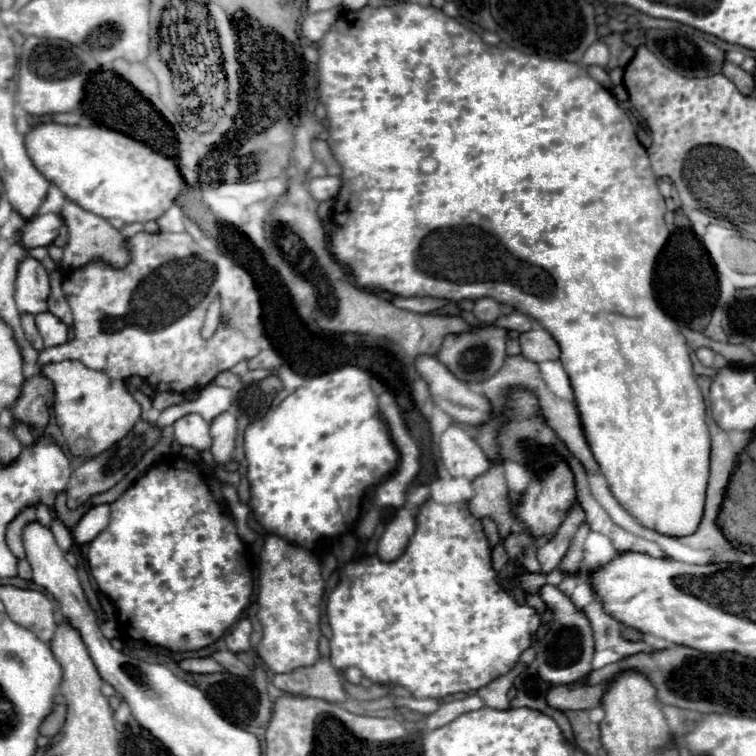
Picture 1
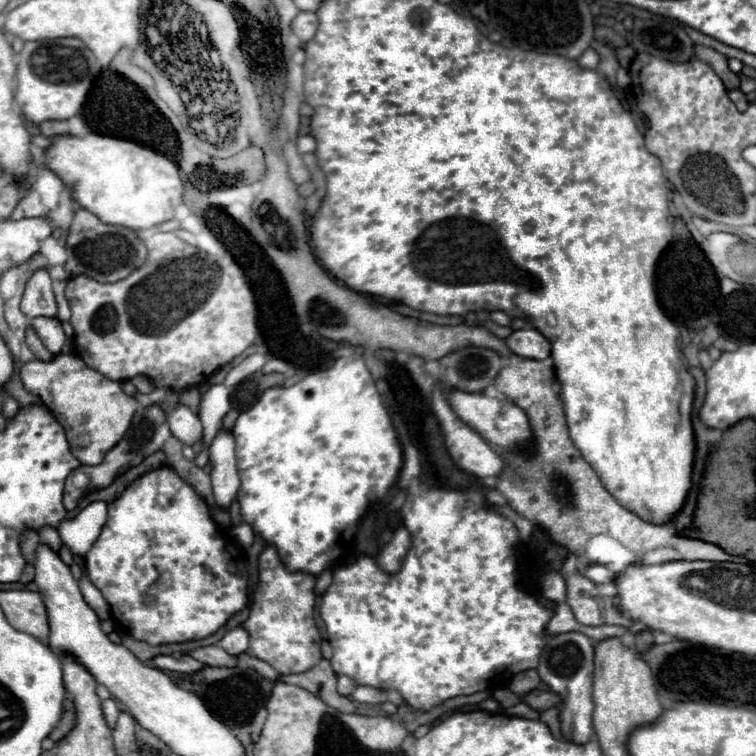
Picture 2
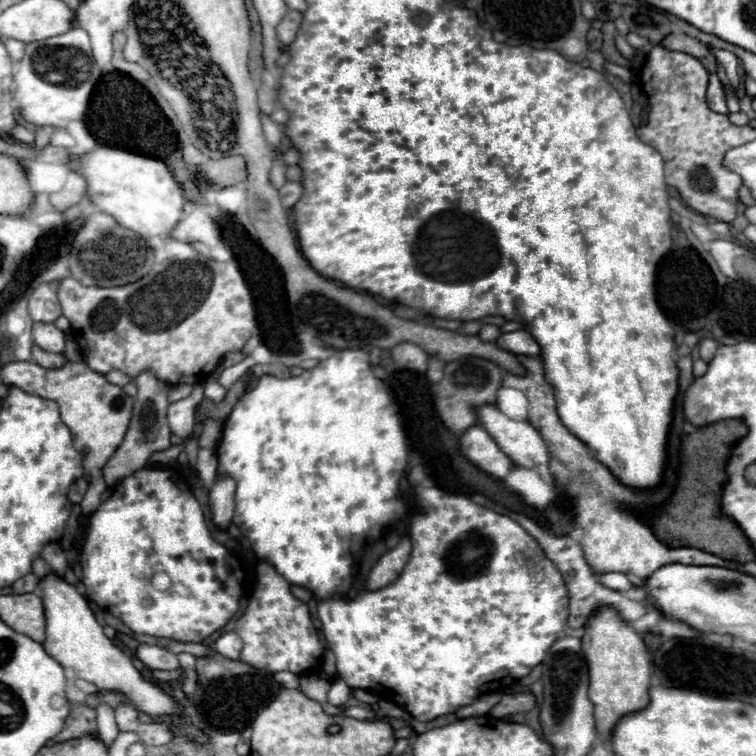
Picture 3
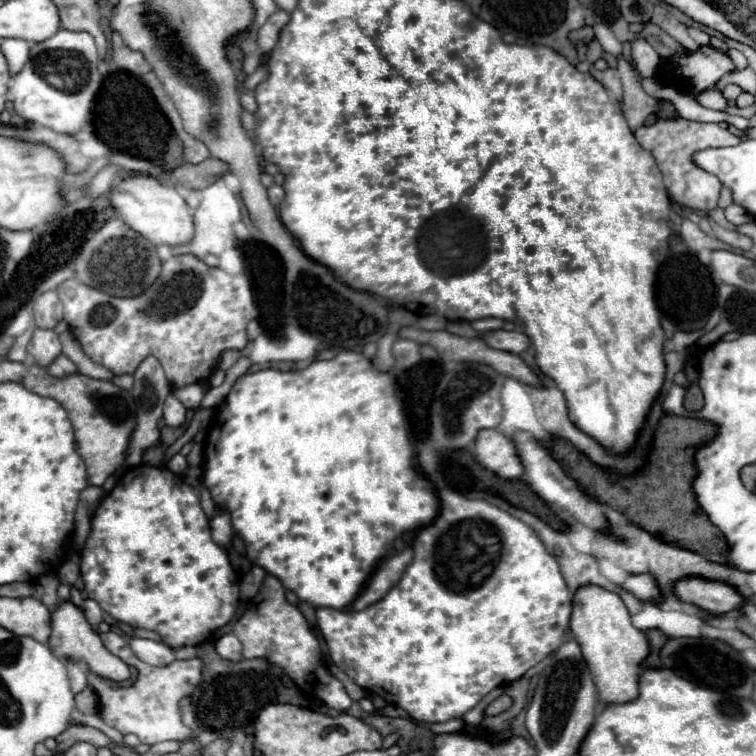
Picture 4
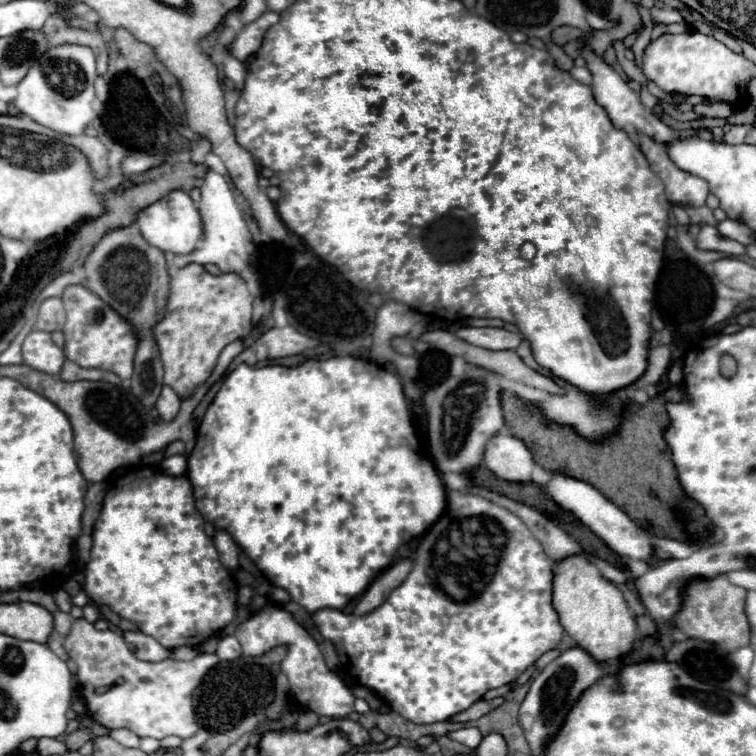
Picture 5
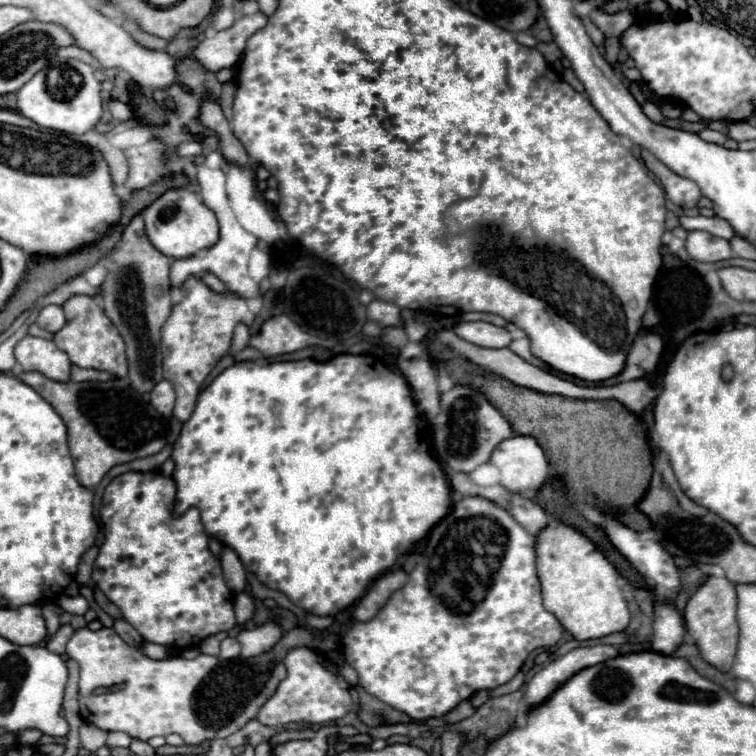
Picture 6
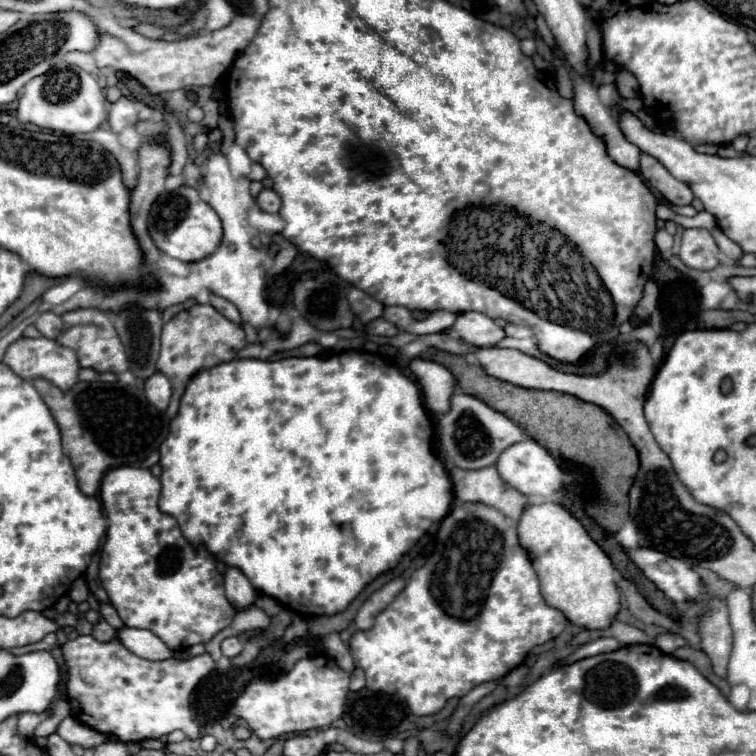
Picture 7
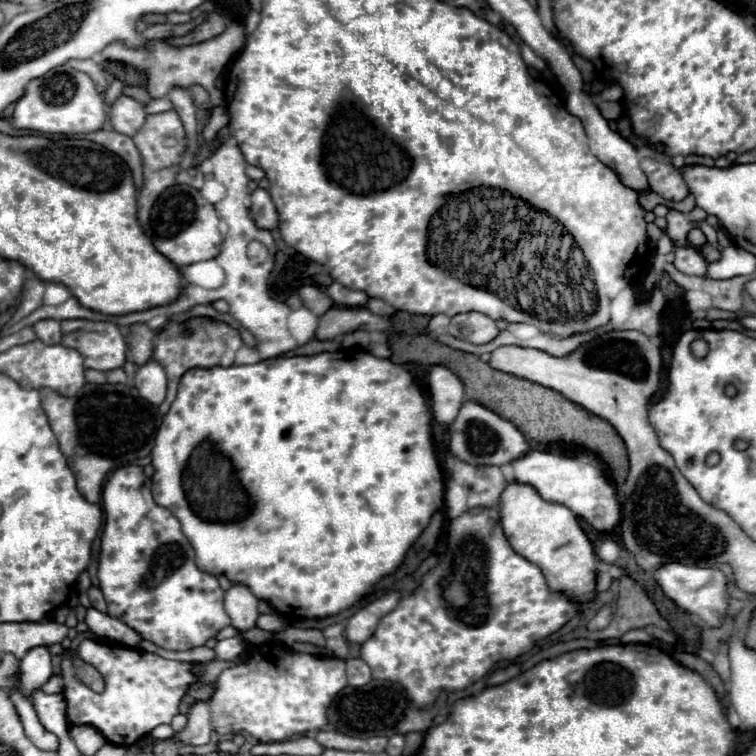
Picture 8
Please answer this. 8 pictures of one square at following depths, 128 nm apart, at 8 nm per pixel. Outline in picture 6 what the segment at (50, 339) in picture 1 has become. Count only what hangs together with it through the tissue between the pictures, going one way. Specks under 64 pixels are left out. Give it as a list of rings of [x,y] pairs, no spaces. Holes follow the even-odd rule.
[[[26,336],[14,348],[16,362],[22,370],[38,370],[50,380],[68,382],[70,380],[70,366],[68,354],[58,350],[52,340]]]

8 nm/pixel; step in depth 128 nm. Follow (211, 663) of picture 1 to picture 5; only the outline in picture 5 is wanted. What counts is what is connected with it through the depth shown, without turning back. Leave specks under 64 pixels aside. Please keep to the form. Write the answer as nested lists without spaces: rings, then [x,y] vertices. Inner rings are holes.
[[[124,632],[124,640],[132,654],[144,662],[162,662],[170,658],[170,650],[142,632]]]

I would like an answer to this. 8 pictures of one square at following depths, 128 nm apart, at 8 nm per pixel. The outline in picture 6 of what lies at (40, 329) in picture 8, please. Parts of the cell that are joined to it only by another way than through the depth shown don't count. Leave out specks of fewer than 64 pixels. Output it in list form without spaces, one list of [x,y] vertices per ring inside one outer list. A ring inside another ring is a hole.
[[[50,304],[50,306],[44,306],[36,318],[36,324],[48,332],[58,332],[64,324],[66,324],[66,318],[64,318],[64,310],[62,306],[56,306],[56,304]]]

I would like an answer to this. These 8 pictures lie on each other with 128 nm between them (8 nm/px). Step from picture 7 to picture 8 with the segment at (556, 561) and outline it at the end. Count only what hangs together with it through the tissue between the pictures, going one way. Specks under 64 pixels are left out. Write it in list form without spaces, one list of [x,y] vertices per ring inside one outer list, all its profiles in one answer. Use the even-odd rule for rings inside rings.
[[[510,482],[500,500],[500,516],[510,546],[520,556],[524,556],[542,570],[546,584],[552,592],[558,592],[576,604],[586,604],[596,600],[598,596],[596,574],[600,562],[572,510],[568,510],[562,504],[542,500],[534,492],[534,488],[528,488],[518,482]]]

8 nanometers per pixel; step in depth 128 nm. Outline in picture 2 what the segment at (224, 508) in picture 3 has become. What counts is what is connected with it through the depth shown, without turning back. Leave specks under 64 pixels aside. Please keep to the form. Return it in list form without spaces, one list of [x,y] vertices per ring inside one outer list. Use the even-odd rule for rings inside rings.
[[[218,430],[216,438],[208,446],[210,466],[212,466],[212,486],[214,498],[220,508],[228,508],[232,498],[240,488],[240,476],[236,470],[236,454],[234,454],[234,436],[230,430]]]

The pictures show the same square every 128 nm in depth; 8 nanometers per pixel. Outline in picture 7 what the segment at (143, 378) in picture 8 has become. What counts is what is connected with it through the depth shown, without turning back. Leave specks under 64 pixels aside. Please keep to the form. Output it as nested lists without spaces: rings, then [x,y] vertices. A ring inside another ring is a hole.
[[[156,372],[156,376],[150,376],[144,382],[144,394],[156,410],[164,412],[170,404],[170,396],[172,396],[172,388],[170,388],[168,378],[164,374]]]

